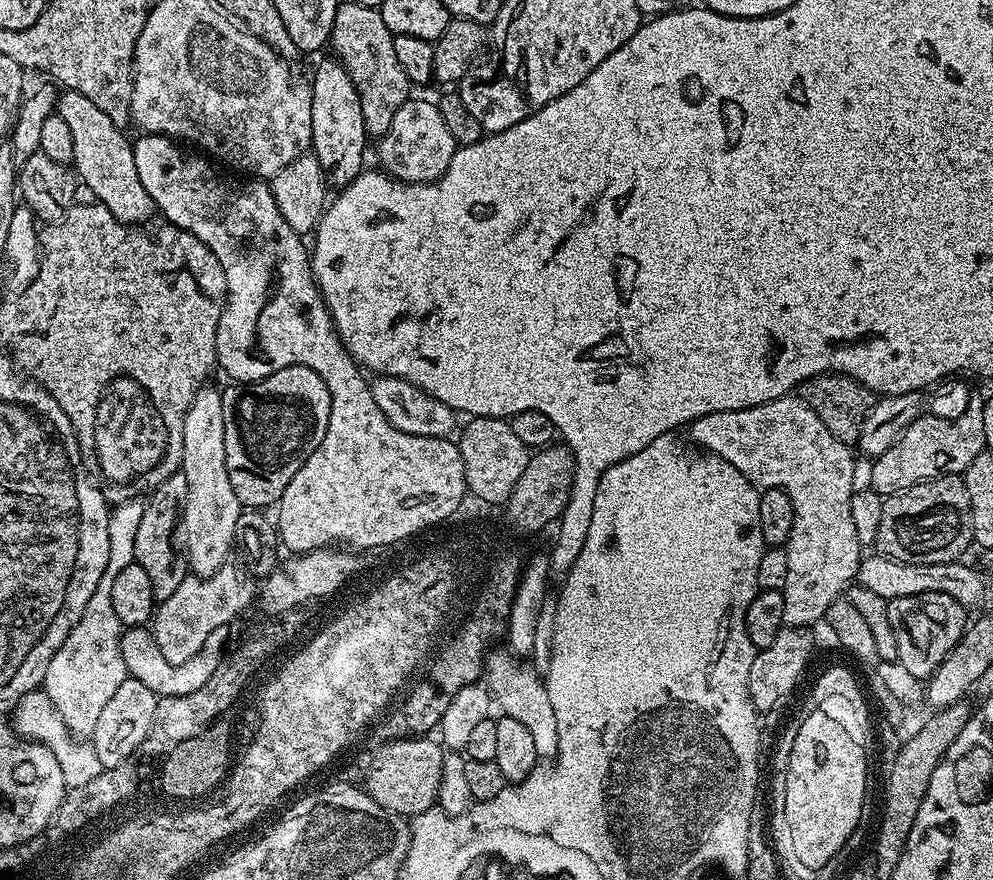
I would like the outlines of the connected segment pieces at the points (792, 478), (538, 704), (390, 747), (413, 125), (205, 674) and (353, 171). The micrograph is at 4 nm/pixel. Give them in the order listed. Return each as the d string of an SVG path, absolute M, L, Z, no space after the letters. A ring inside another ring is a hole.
M789 394L780 396L777 400L771 400L765 404L759 404L753 408L743 408L742 410L734 410L733 412L715 412L709 416L704 416L700 420L693 420L690 425L692 431L692 440L697 449L703 450L708 454L715 454L722 457L726 462L730 462L730 466L734 466L745 478L755 484L757 488L763 490L765 488L781 488L786 494L790 494L790 502L794 502L794 530L790 530L790 538L786 545L788 554L788 573L786 574L786 586L782 589L784 601L786 602L786 610L784 611L785 625L807 629L808 624L812 624L815 620L823 621L827 614L827 608L836 600L841 599L842 593L856 580L856 571L860 569L862 559L862 546L858 542L858 534L854 534L854 518L850 518L850 498L852 497L852 475L854 474L853 449L847 444L843 444L838 438L834 438L834 434L830 434L830 430L826 430L826 426L822 426L822 418L818 418L818 414L814 414L814 410L810 410L810 406L799 395Z
M492 650L486 656L486 684L498 708L501 708L499 711L510 718L518 718L518 722L530 730L537 757L544 762L551 761L558 750L558 718L554 718L554 706L550 706L548 686L541 673L531 663L512 655L508 650Z
M432 738L390 740L377 751L380 753L371 761L366 779L368 797L393 817L411 818L422 815L437 803L446 752L435 739L430 739Z
M410 98L398 108L387 131L378 140L379 164L389 175L409 184L432 183L445 173L458 147L450 134L439 105L428 100Z
M125 627L120 634L120 653L122 662L126 662L126 670L131 679L142 682L142 686L150 686L157 697L180 696L193 694L202 690L221 667L220 648L216 642L205 644L204 649L184 664L171 664L162 658L162 650L158 650L158 642L152 637L147 627Z
M335 58L324 60L310 79L312 89L312 142L310 150L318 158L329 185L343 189L365 171L364 143L370 140L362 122L362 106L358 90L348 71Z

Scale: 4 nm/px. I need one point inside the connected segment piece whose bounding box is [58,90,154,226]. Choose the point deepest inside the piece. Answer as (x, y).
(103, 159)

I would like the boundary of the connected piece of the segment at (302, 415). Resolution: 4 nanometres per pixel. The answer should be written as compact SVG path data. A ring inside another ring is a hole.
M291 364L265 380L245 384L233 396L225 395L224 437L226 438L226 474L230 474L230 486L241 506L248 510L268 510L282 498L290 478L302 470L302 466L318 450L322 438L326 438L326 426L330 422L330 390L326 382L314 370L301 364Z

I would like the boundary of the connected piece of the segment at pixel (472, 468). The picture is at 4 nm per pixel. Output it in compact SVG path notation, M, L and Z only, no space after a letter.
M473 416L458 436L464 482L469 493L488 504L504 506L526 470L530 449L514 434L511 423L499 416Z

